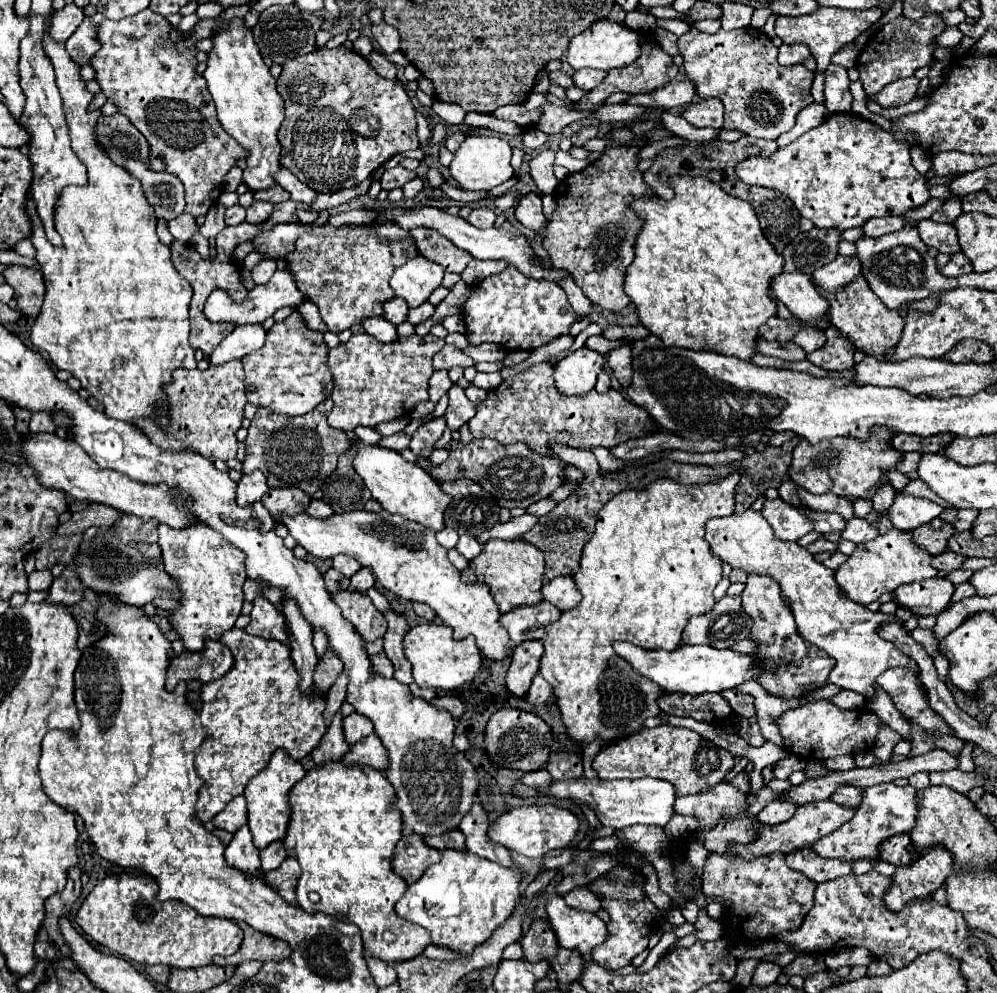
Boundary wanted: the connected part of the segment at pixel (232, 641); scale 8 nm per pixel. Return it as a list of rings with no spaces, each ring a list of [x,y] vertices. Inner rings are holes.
[[[236,628],[224,632],[220,642],[232,650],[234,666],[226,676],[202,686],[200,718],[204,728],[208,730],[208,736],[204,738],[204,744],[198,748],[196,760],[194,760],[194,768],[198,776],[204,780],[196,802],[196,816],[202,824],[210,822],[234,796],[240,796],[246,784],[250,782],[250,778],[256,776],[256,772],[264,770],[270,756],[278,748],[286,750],[294,760],[300,760],[312,752],[312,748],[320,742],[320,738],[326,732],[326,724],[322,718],[322,712],[326,706],[324,704],[326,694],[320,690],[314,694],[302,692],[300,674],[292,664],[288,646],[276,640],[264,640],[264,638],[252,636]]]

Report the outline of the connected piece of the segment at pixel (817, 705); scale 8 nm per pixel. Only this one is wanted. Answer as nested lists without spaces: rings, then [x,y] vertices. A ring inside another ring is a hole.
[[[816,700],[806,704],[804,708],[782,712],[776,718],[776,726],[784,740],[784,746],[790,748],[792,754],[812,760],[828,760],[834,756],[854,756],[858,752],[870,752],[874,748],[874,740],[879,731],[881,720],[868,710],[842,710],[836,708],[830,700]]]

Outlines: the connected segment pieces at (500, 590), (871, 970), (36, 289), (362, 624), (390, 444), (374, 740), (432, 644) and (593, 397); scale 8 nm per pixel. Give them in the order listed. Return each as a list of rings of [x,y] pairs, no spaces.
[[[488,540],[478,558],[470,562],[472,572],[470,582],[486,582],[490,586],[492,596],[500,604],[500,612],[510,612],[518,606],[534,606],[542,602],[542,586],[544,586],[544,554],[520,540]]]
[[[878,958],[870,962],[866,972],[866,976],[886,976],[886,974],[892,974],[892,968],[884,960],[878,960]]]
[[[6,266],[2,276],[14,288],[18,310],[36,318],[40,314],[42,300],[44,300],[42,272],[26,266]]]
[[[342,590],[332,594],[332,600],[340,606],[342,616],[356,628],[356,632],[360,632],[364,642],[374,642],[384,636],[386,620],[366,594]]]
[[[398,432],[398,434],[392,434],[392,436],[382,438],[378,442],[378,446],[388,448],[388,450],[394,450],[394,452],[402,452],[404,448],[408,448],[408,442],[410,442],[410,436],[404,434],[404,432]]]
[[[372,734],[372,736],[366,736],[364,740],[360,740],[360,744],[354,744],[348,750],[348,756],[344,756],[344,762],[372,766],[384,774],[384,768],[388,766],[388,756],[386,756],[386,748],[380,744],[380,738],[376,734]]]
[[[420,624],[410,628],[410,632],[404,638],[406,658],[410,660],[414,668],[414,682],[420,688],[436,688],[442,692],[450,692],[452,696],[462,696],[464,686],[472,684],[480,666],[482,656],[480,650],[476,650],[474,638],[452,638],[452,628],[444,624]]]
[[[550,362],[534,364],[514,376],[504,378],[504,382],[488,390],[488,396],[482,404],[476,406],[476,416],[468,422],[474,438],[492,438],[500,444],[510,442],[526,442],[534,452],[552,456],[552,450],[546,446],[548,442],[568,444],[574,448],[604,446],[614,448],[630,438],[642,438],[654,432],[654,424],[650,414],[624,400],[624,396],[616,390],[608,390],[606,394],[598,394],[596,390],[582,396],[564,396],[554,386],[554,368]]]

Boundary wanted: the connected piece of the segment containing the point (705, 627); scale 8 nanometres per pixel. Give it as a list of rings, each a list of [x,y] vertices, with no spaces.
[[[724,596],[710,612],[688,620],[684,628],[684,644],[730,648],[748,638],[750,628],[752,618],[742,610],[740,596]]]

